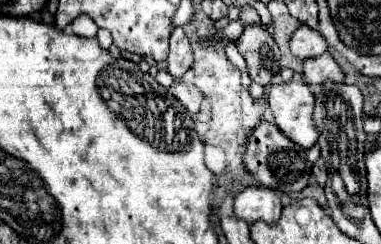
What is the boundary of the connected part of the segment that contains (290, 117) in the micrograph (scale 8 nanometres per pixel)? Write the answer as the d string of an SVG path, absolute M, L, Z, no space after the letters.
M304 81L272 85L268 103L274 115L274 123L288 139L292 139L302 149L310 149L316 143L318 131L312 127L310 119L314 109L314 95Z

